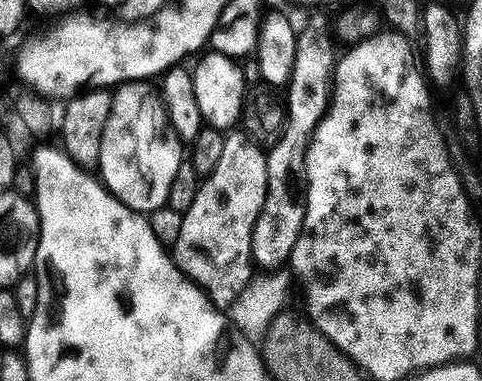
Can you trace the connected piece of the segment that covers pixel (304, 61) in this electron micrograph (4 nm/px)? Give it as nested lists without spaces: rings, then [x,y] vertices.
[[[310,26],[297,36],[291,80],[285,86],[285,119],[277,136],[279,141],[272,148],[266,149],[267,193],[261,206],[261,214],[257,214],[257,222],[253,226],[251,258],[258,267],[259,264],[263,267],[260,269],[282,269],[291,259],[293,246],[297,246],[307,205],[305,192],[300,184],[307,174],[307,147],[320,118],[327,113],[336,59],[336,53],[331,53],[330,40],[316,26]]]

